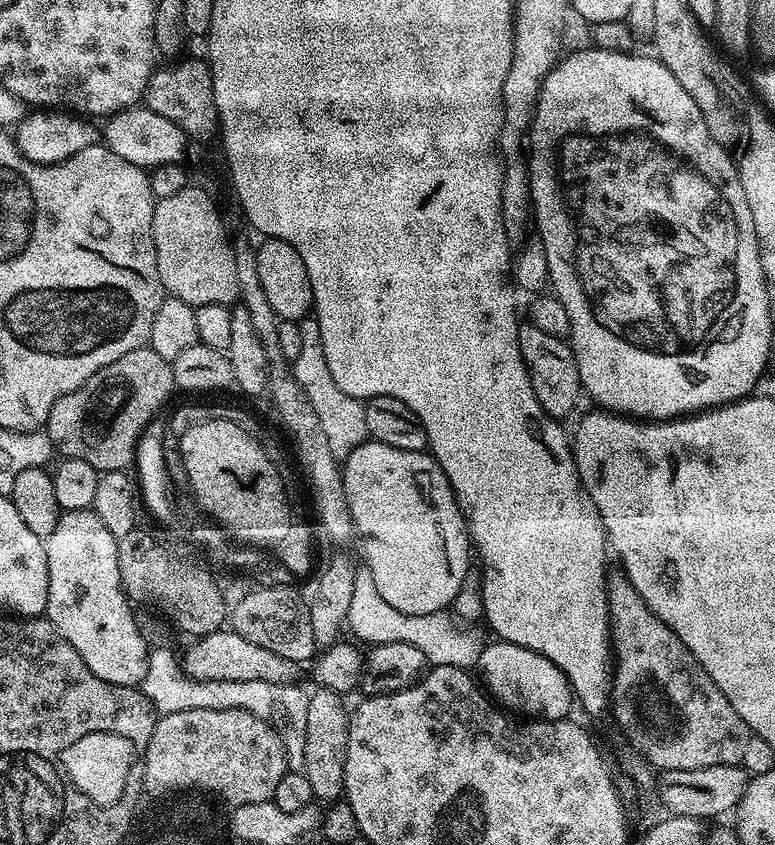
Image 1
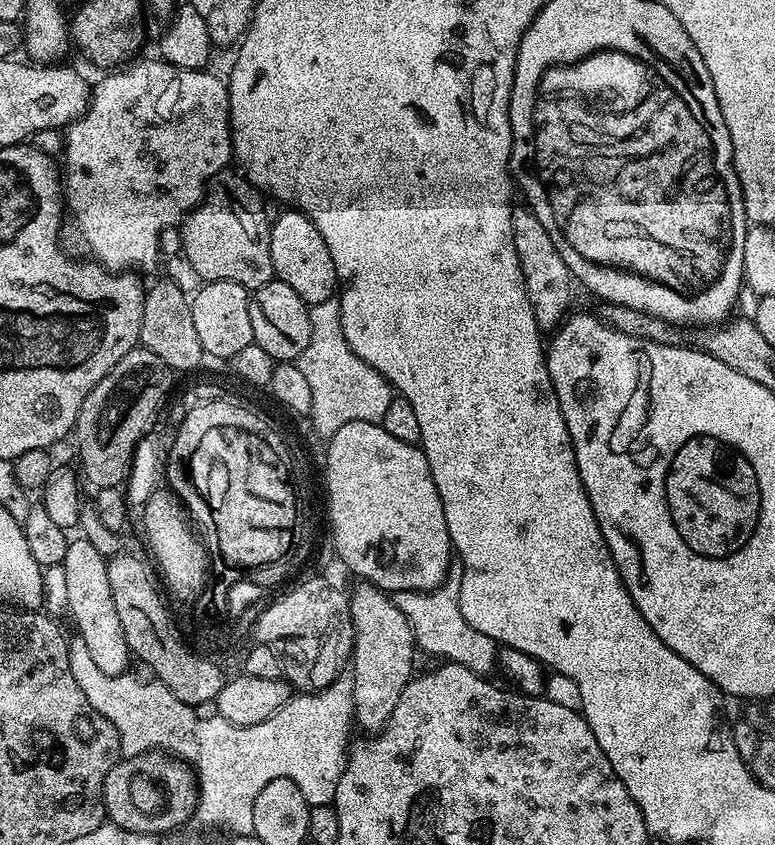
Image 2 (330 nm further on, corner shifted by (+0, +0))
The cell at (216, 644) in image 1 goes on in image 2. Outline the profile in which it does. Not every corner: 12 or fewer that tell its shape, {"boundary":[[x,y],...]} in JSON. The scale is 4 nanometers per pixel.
{"boundary":[[108,560],[129,653],[183,704],[215,701],[225,673],[172,629],[149,561]]}

